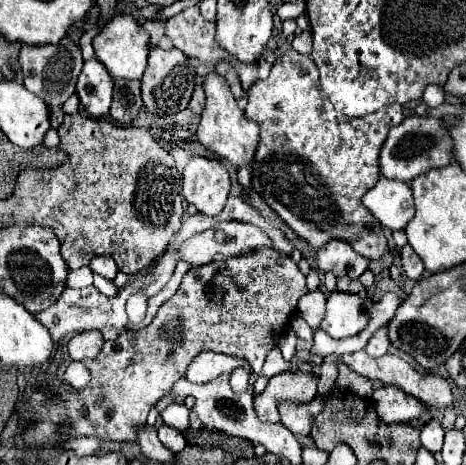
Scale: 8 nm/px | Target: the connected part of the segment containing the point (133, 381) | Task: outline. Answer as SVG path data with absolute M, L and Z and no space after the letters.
M272 248L188 270L178 292L158 308L146 328L120 332L116 342L104 344L94 360L82 360L92 378L86 388L72 394L68 432L120 442L136 440L136 428L146 424L150 408L204 350L244 358L260 374L266 354L284 338L290 314L304 294L308 288L298 264Z

